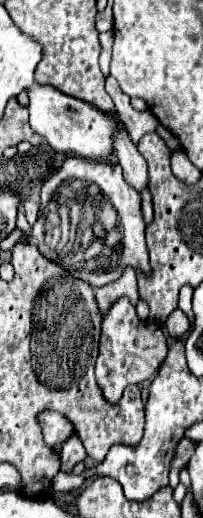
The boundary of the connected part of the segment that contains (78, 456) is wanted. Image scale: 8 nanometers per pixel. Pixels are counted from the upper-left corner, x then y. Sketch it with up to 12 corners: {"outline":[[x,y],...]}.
{"outline":[[76,434],[60,450],[62,472],[72,474],[86,450]]}

